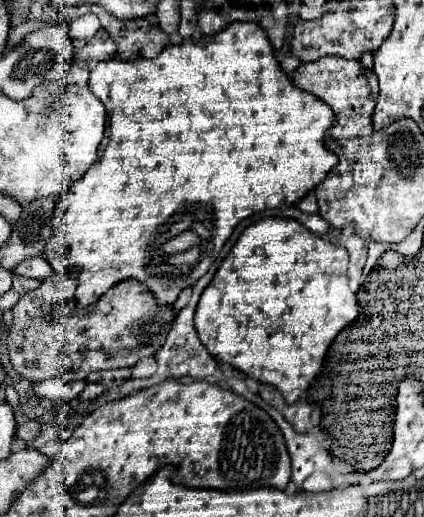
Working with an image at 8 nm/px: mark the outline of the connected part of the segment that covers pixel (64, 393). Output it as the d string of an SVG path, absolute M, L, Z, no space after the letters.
M54 377L54 379L34 383L34 393L38 397L46 397L46 399L54 399L54 401L72 401L74 397L80 395L80 391L84 387L86 387L86 381L64 383L64 379Z

